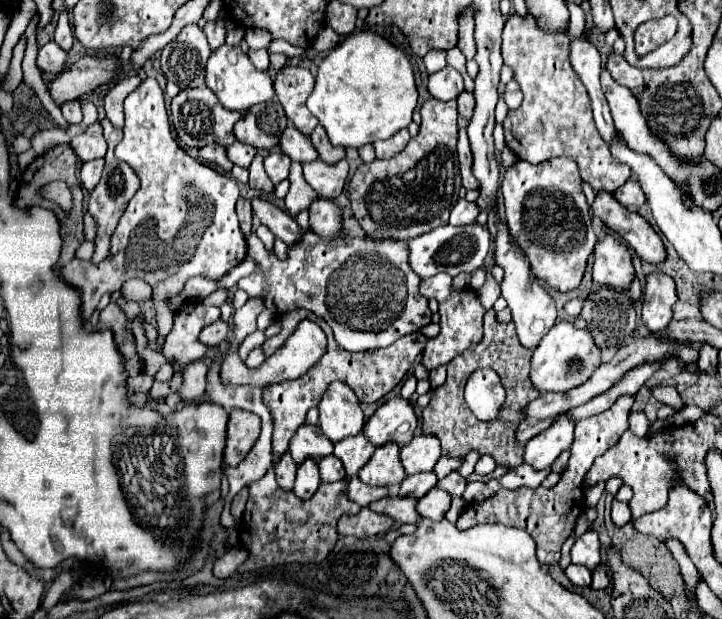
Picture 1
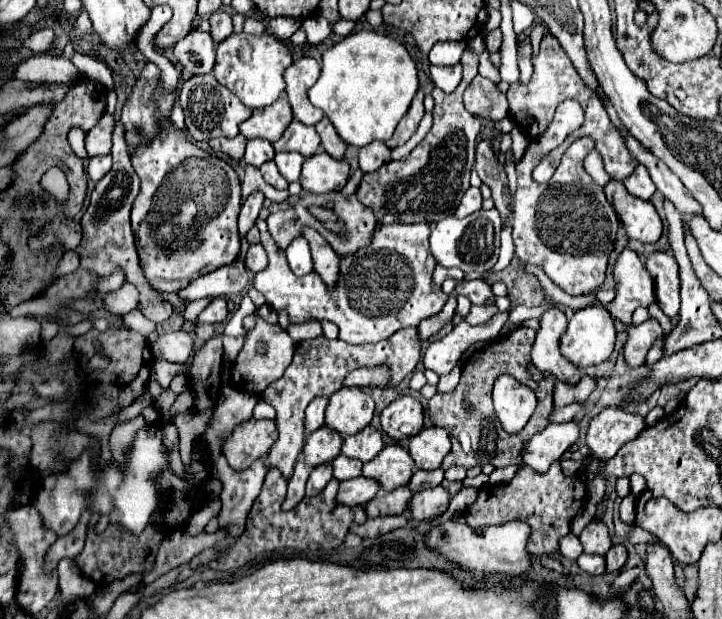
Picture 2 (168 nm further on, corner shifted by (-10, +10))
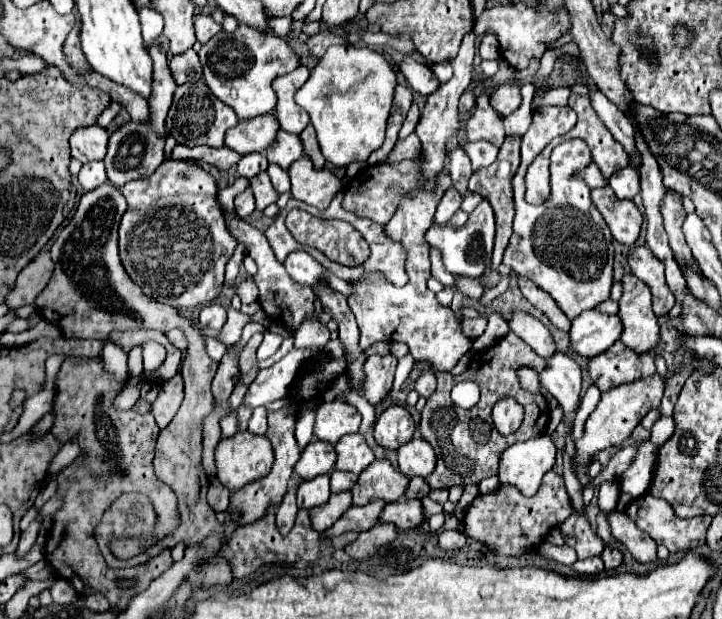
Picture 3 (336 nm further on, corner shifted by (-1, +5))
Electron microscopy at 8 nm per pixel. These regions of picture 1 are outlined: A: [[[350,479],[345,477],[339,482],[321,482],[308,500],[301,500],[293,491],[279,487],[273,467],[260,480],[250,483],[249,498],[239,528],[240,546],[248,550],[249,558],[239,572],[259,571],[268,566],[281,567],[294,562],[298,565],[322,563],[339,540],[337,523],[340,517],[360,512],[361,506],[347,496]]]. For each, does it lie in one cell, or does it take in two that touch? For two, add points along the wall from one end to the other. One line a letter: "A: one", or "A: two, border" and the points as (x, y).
A: one

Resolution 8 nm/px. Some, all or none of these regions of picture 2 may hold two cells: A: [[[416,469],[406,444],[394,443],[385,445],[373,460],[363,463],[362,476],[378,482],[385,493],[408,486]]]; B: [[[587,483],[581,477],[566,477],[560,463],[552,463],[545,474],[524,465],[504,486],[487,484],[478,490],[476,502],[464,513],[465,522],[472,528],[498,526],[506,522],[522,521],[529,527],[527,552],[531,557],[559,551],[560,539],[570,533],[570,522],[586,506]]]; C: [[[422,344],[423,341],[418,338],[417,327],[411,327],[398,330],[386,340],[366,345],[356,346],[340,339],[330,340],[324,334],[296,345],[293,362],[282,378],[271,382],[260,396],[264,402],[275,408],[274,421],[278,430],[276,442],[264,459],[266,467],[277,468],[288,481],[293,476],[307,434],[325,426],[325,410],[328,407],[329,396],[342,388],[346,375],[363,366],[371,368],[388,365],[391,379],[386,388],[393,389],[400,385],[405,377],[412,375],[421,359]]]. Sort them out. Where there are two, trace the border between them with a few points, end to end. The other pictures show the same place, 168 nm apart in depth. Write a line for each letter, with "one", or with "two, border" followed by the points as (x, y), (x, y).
A: one
B: one
C: two, border (328, 397), (326, 395), (317, 396), (305, 408), (304, 428), (307, 433)

